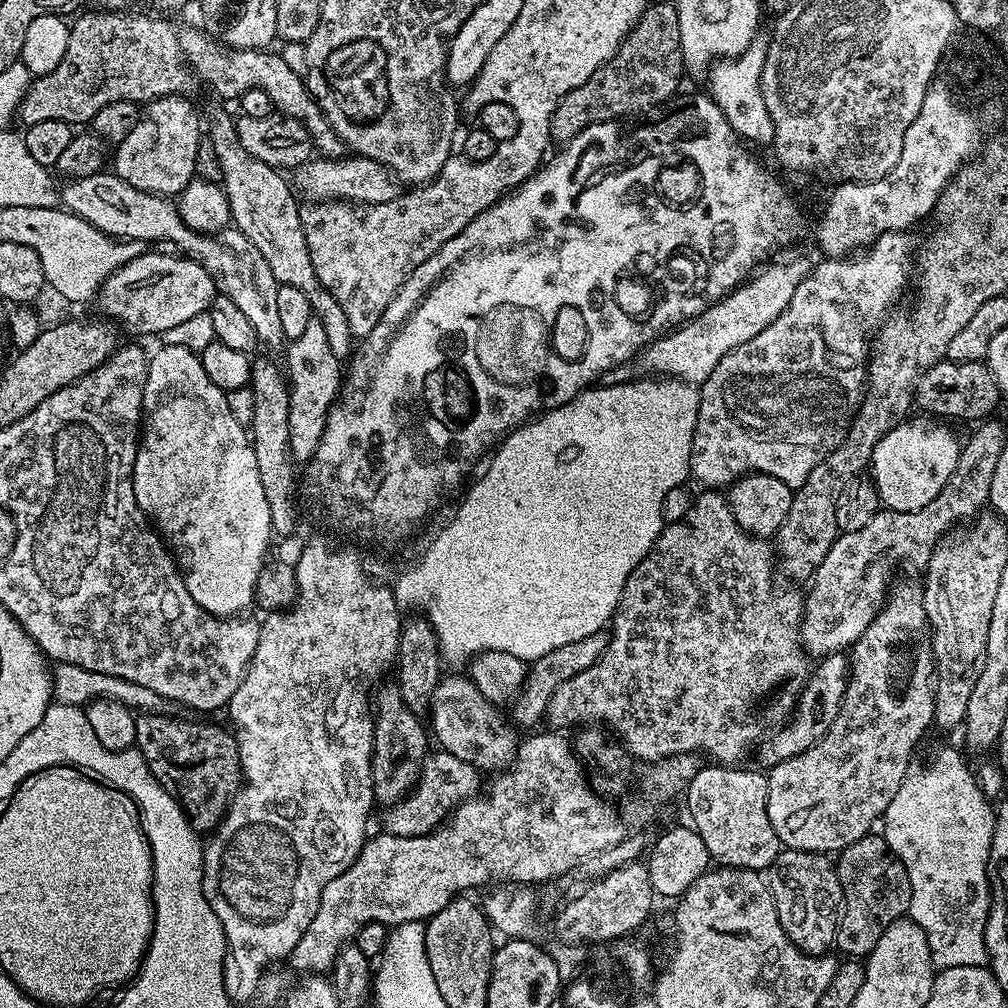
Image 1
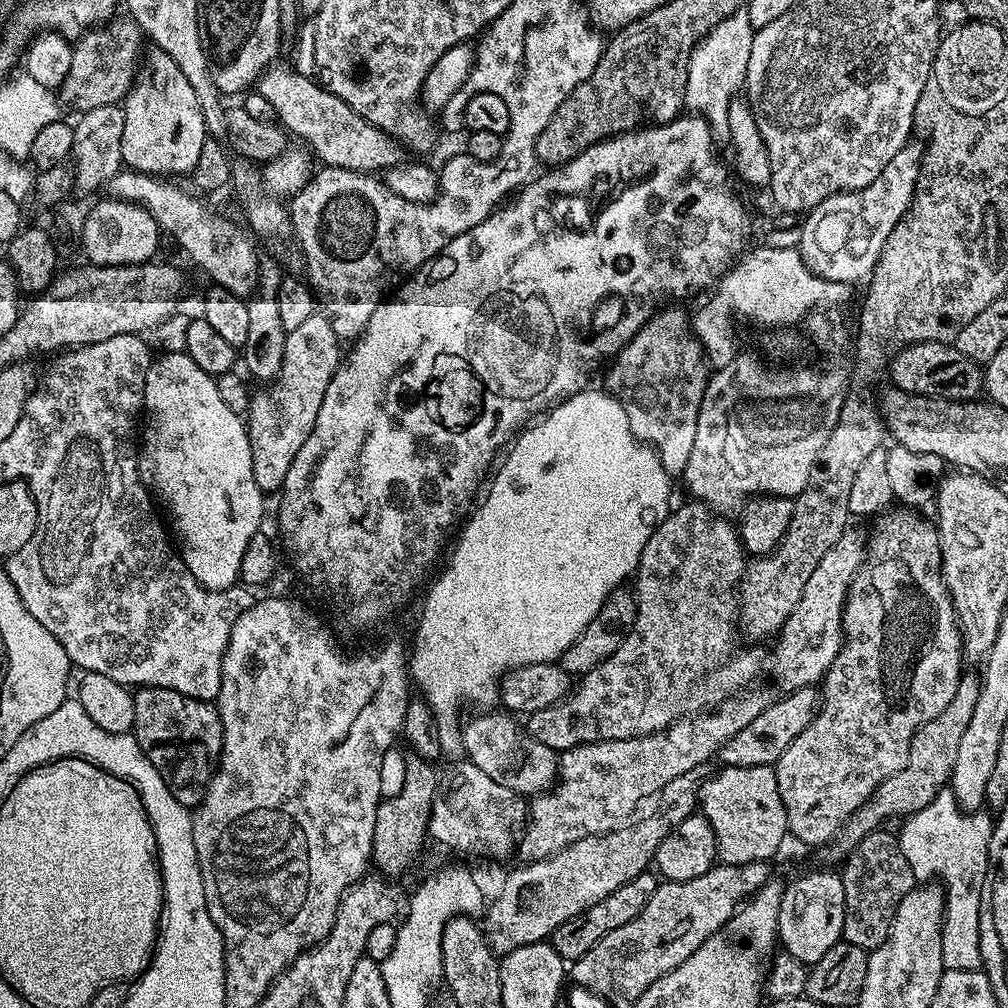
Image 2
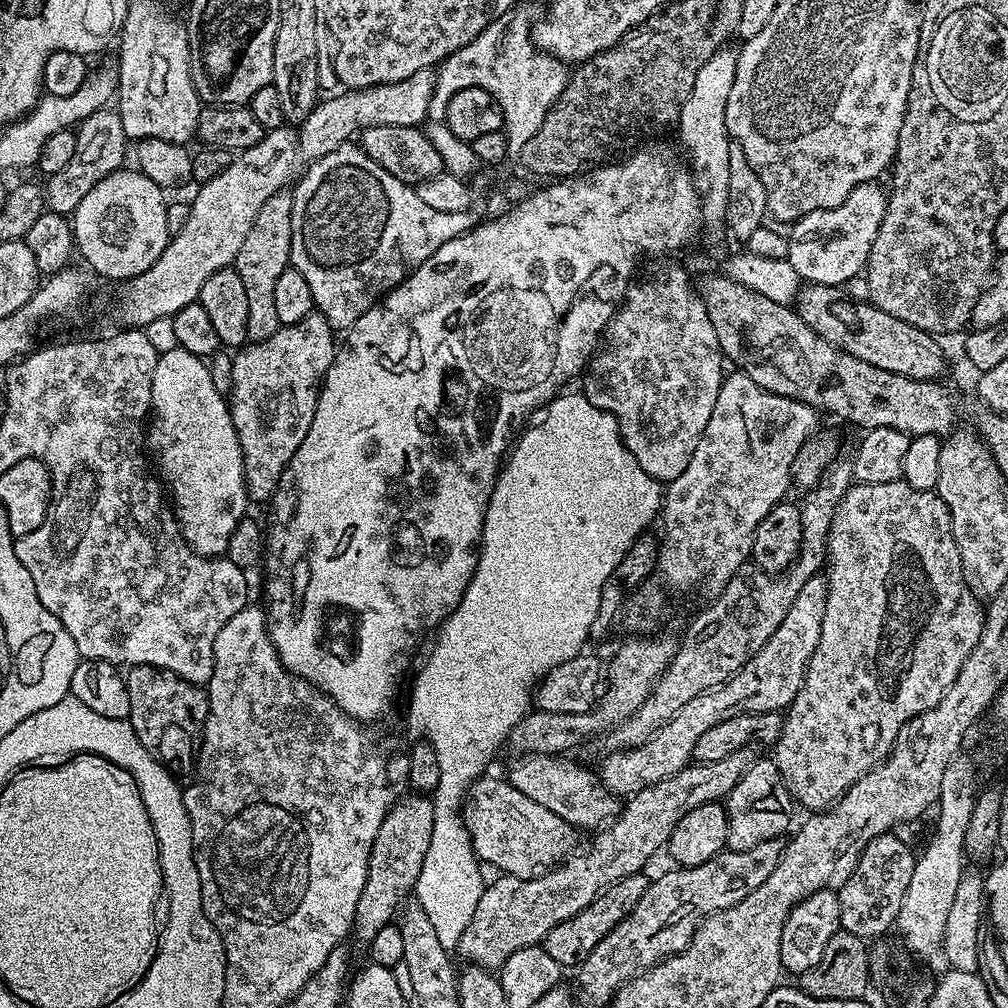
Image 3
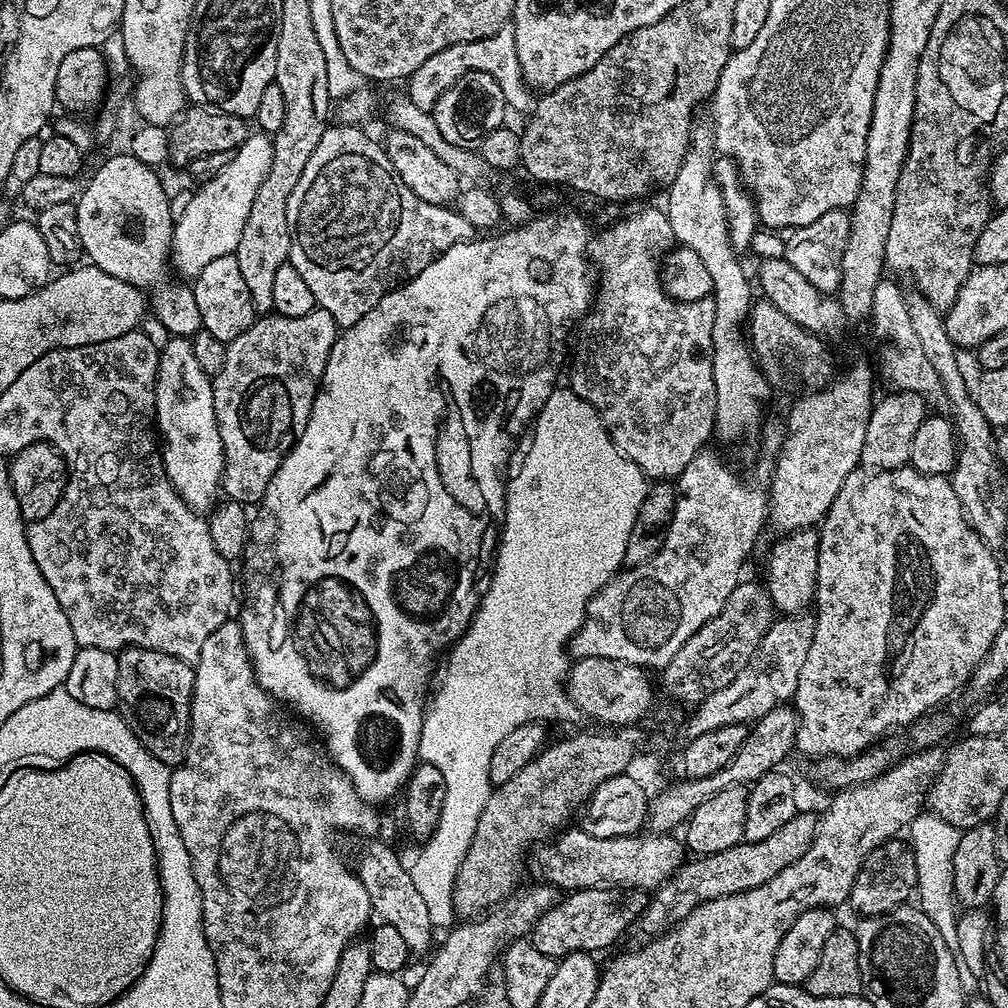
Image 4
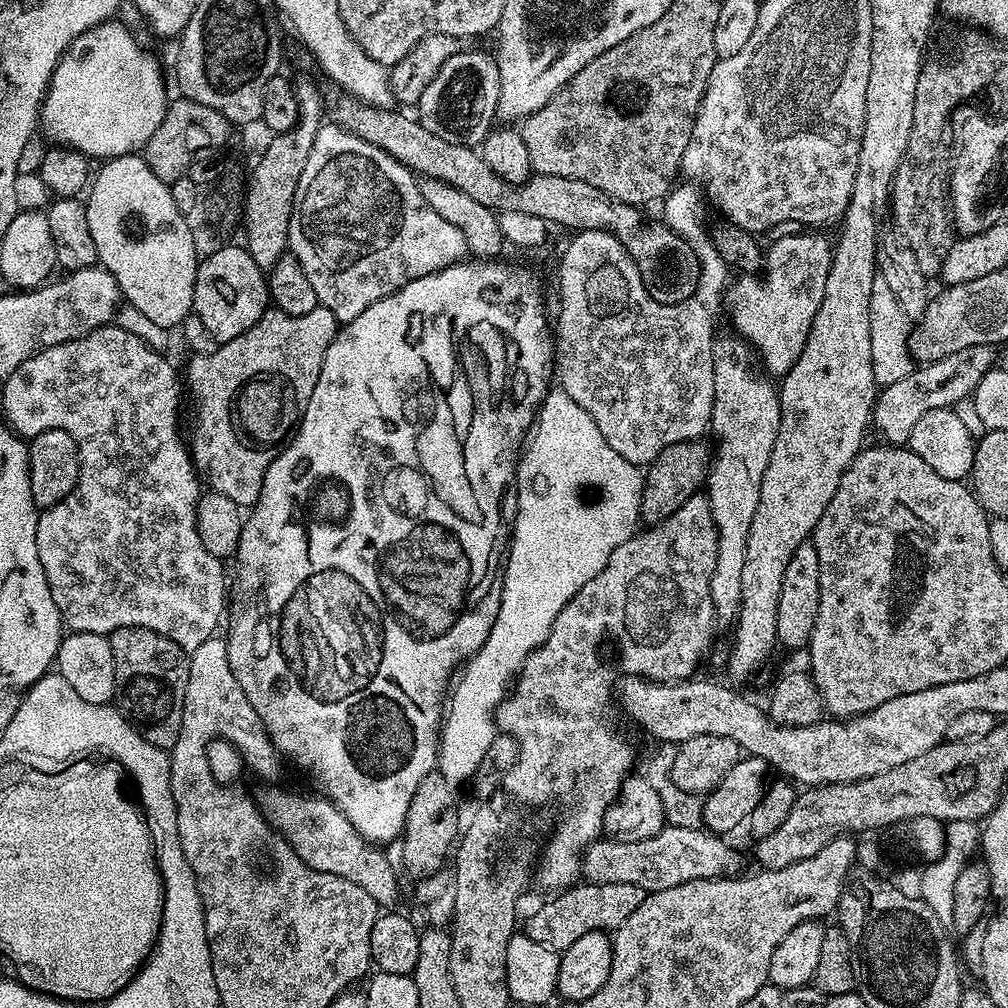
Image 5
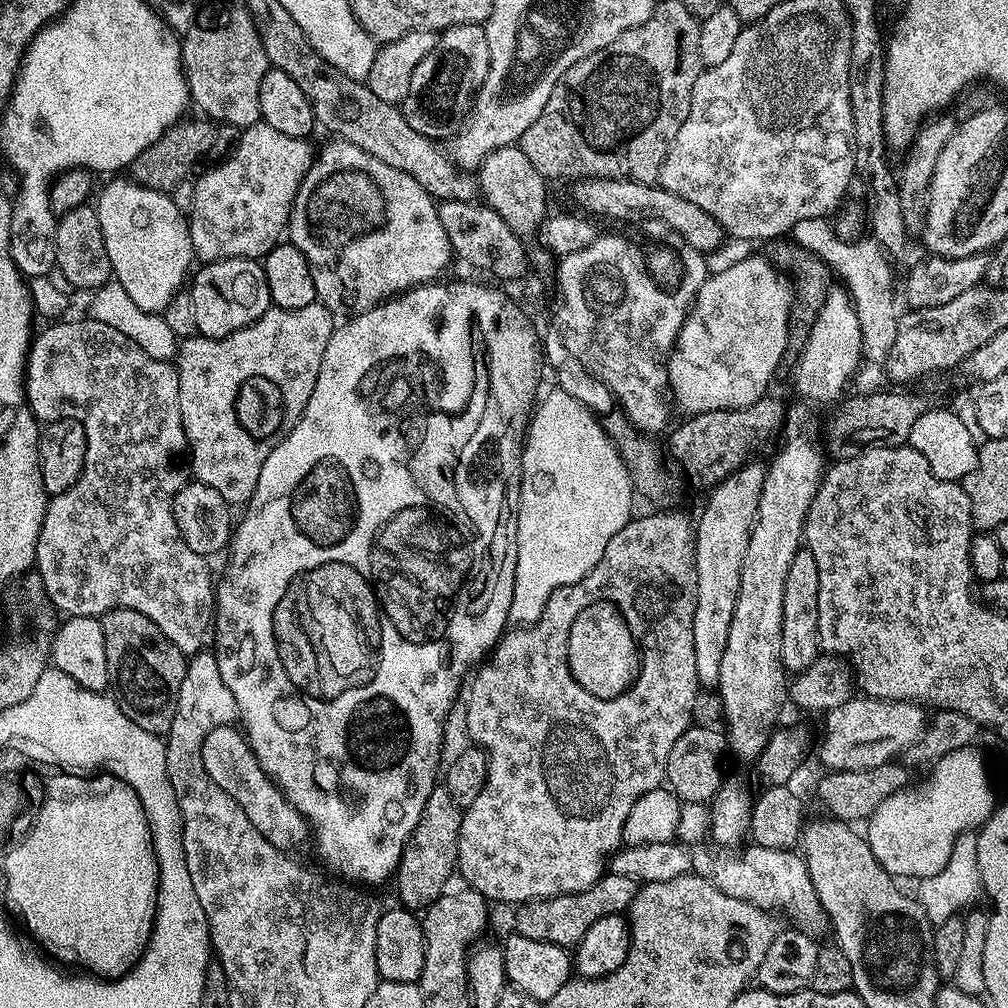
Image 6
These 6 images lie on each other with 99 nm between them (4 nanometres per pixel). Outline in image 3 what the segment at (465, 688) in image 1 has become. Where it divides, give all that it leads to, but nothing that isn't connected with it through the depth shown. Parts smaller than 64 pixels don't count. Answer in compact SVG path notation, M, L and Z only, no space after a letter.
M521 755L513 762L512 769L506 773L506 779L515 788L522 790L522 794L526 794L526 798L534 798L534 802L538 802L538 806L546 806L546 810L554 810L554 814L558 814L558 818L562 818L573 828L577 830L599 829L605 822L620 815L621 801L603 784L594 782L593 773L591 776L586 769L579 768L568 759L570 758L565 758L563 755Z

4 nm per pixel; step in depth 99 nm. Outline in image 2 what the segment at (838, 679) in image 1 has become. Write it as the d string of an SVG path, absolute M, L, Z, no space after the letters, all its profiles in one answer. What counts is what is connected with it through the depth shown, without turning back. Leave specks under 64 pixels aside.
M815 687L796 688L792 692L781 695L781 700L776 700L772 705L761 707L758 718L750 722L750 726L742 726L734 738L730 738L722 745L718 753L721 765L729 768L745 768L746 766L772 766L778 758L810 726L816 716L816 709L822 703L822 696Z

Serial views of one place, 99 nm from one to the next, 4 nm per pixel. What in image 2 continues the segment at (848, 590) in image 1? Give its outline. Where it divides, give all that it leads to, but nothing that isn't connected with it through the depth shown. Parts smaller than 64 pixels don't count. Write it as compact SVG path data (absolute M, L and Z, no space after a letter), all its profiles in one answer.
M845 530L842 538L826 550L822 562L814 569L814 574L806 582L802 590L802 598L798 598L798 606L786 618L775 637L776 649L770 652L770 668L772 676L784 687L785 693L796 688L811 688L823 681L830 670L834 658L844 640L844 603L848 597L848 588L852 580L859 574L862 557L866 548L862 536L853 530Z

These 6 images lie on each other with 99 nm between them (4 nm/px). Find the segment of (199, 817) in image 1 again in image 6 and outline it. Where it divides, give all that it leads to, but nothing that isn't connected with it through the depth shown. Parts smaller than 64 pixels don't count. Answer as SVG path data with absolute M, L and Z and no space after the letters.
M115 608L114 610L110 610L104 616L99 617L99 621L102 626L102 638L106 638L106 666L108 667L108 679L111 687L113 689L116 687L117 693L115 692L115 695L118 697L120 715L130 718L130 722L142 726L142 730L155 732L157 734L167 734L170 730L170 722L174 722L174 714L176 713L176 695L178 694L178 690L182 690L182 678L186 674L185 653L180 652L178 646L174 646L174 642L170 642L170 638L166 638L166 634L162 634L162 630L158 630L158 626L154 626L154 622L150 622L150 618L146 618L146 614L138 614L138 610Z

